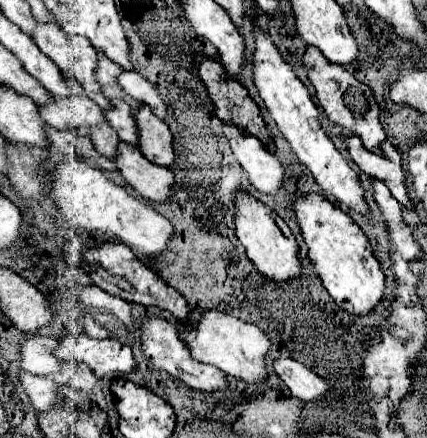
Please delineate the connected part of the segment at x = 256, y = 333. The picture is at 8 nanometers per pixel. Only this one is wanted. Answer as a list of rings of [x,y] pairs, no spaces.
[[[204,311],[200,321],[190,329],[178,331],[180,339],[190,349],[190,355],[202,363],[210,363],[218,369],[222,369],[226,375],[234,375],[246,383],[264,381],[264,355],[270,349],[270,337],[260,331],[256,325],[246,323],[242,319],[236,319],[232,315],[220,313],[220,311]]]

